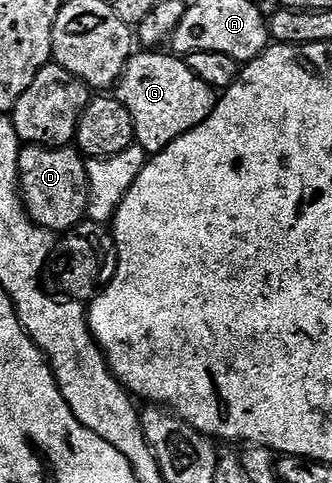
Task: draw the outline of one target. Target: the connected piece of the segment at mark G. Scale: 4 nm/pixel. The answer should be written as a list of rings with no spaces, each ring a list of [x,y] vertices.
[[[169,52],[141,53],[145,54],[134,53],[126,64],[119,83],[119,97],[127,112],[131,112],[136,145],[152,156],[191,132],[191,128],[203,124],[217,105],[218,95],[180,57]]]

